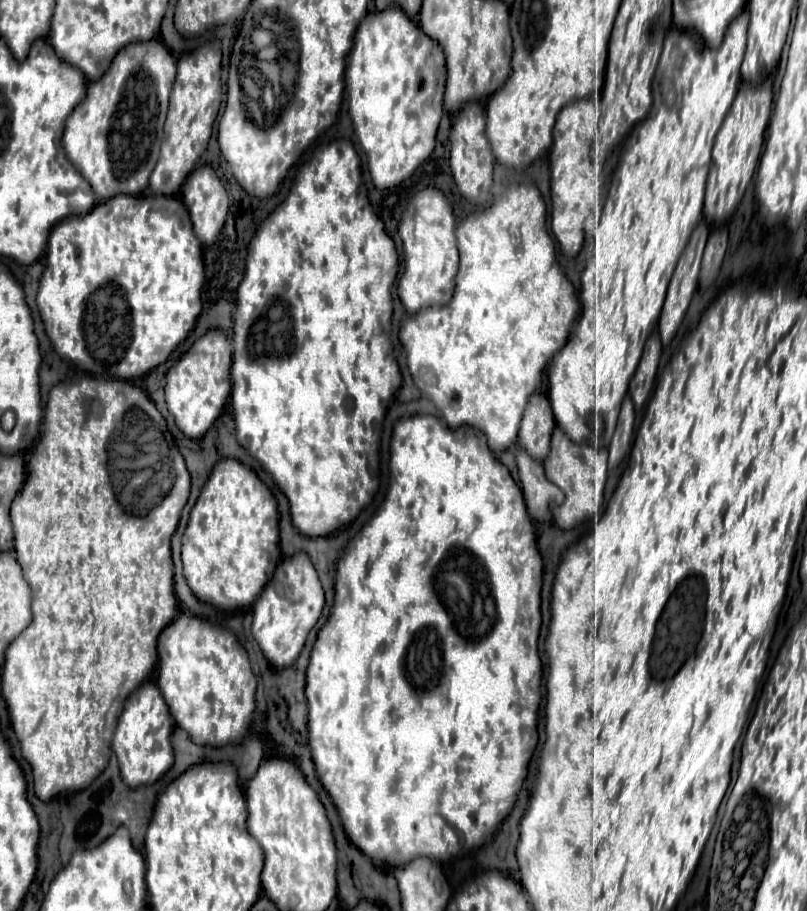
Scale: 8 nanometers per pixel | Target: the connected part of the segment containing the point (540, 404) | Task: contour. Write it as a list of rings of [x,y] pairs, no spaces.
[[[535,392],[529,398],[529,404],[521,420],[519,444],[525,446],[525,450],[535,460],[543,460],[549,454],[549,440],[551,440],[553,426],[555,426],[555,418],[553,418],[549,398],[541,392]]]

